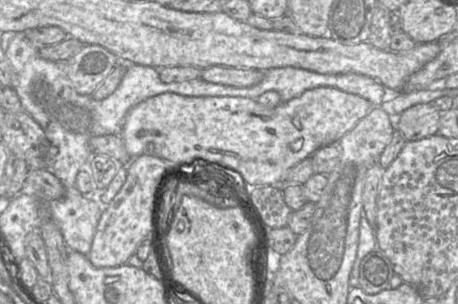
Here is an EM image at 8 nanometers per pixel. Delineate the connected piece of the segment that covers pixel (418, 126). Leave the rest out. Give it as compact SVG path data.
M433 103L416 104L395 118L395 129L406 142L417 141L438 133L440 117Z

